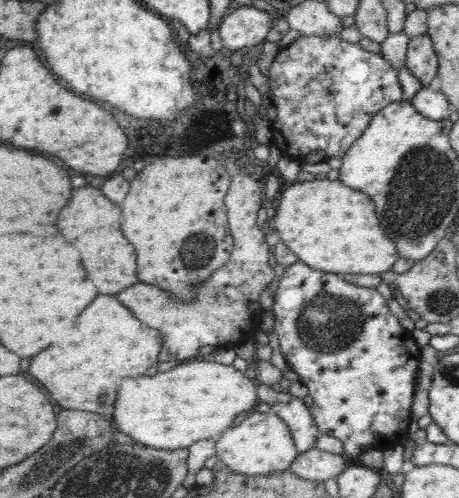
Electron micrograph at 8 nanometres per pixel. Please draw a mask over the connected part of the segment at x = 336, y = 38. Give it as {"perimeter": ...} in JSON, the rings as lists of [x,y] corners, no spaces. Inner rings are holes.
{"perimeter":[[[338,34],[329,36],[304,36],[280,49],[270,67],[269,85],[276,108],[276,120],[272,124],[272,144],[282,156],[303,161],[310,152],[322,150],[327,158],[342,158],[348,147],[369,128],[372,117],[387,104],[400,102],[403,90],[398,80],[397,64],[388,61],[383,54],[368,52],[357,43],[350,43]]]}

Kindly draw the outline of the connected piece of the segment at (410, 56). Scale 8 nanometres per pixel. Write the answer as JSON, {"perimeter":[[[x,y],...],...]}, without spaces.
{"perimeter":[[[428,34],[410,39],[403,64],[424,87],[429,86],[430,81],[437,76],[439,64]]]}

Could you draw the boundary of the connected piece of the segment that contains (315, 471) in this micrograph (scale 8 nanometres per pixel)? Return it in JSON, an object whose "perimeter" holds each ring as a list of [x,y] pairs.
{"perimeter":[[[314,446],[300,453],[289,469],[302,478],[324,482],[338,476],[351,463],[343,454],[324,452]]]}

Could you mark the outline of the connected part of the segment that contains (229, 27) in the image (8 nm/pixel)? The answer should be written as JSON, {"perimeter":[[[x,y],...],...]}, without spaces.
{"perimeter":[[[253,6],[239,7],[219,22],[219,35],[223,46],[232,51],[238,48],[253,47],[265,42],[272,28],[270,15]]]}

